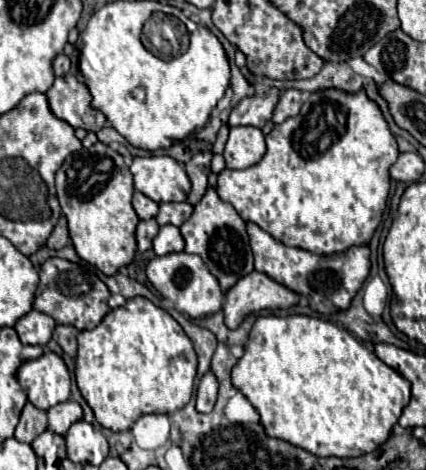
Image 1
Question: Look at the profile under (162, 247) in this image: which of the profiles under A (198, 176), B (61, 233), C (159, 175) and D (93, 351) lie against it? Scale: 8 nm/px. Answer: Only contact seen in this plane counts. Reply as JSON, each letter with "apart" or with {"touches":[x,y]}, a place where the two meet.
{"A":"apart","B":"apart","C":"apart","D":"apart"}

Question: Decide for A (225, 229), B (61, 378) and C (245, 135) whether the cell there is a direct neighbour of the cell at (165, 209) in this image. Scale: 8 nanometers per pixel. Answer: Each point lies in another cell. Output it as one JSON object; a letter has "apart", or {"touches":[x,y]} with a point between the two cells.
{"A":{"touches":[189,217]},"B":"apart","C":"apart"}

